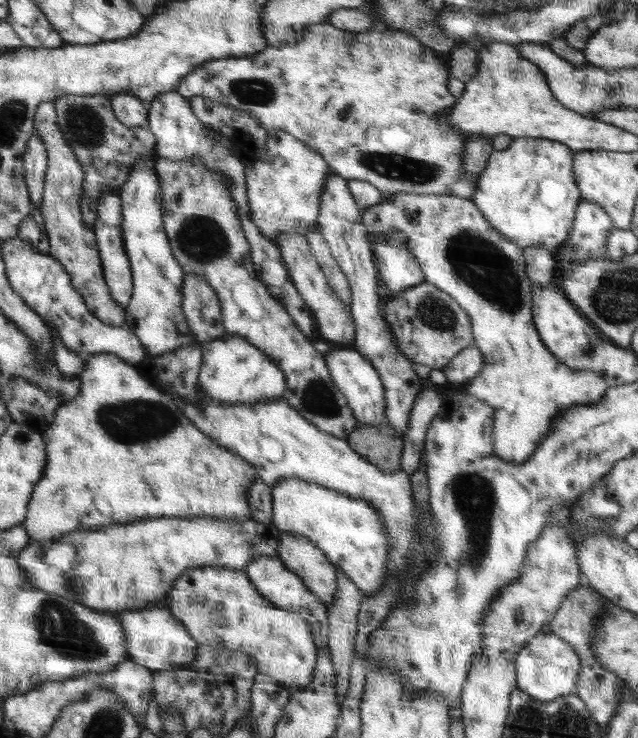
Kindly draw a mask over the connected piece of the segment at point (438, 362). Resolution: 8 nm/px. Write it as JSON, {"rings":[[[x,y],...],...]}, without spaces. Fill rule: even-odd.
{"rings":[[[428,282],[391,297],[382,305],[382,310],[396,345],[409,362],[444,370],[454,356],[475,344],[472,324],[466,311],[446,292]]]}

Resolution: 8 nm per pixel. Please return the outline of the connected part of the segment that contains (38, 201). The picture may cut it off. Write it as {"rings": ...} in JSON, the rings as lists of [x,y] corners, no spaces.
{"rings":[[[33,129],[33,136],[26,145],[25,152],[25,181],[29,187],[30,202],[33,208],[41,209],[44,192],[44,180],[47,173],[47,154],[44,141],[40,141],[40,135]]]}

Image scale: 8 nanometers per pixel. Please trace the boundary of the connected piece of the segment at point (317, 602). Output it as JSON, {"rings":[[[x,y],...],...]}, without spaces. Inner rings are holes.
{"rings":[[[259,556],[253,559],[243,570],[248,575],[248,579],[252,581],[254,587],[258,589],[258,592],[264,598],[267,598],[270,603],[277,607],[282,607],[291,613],[302,615],[302,618],[306,619],[310,627],[310,633],[312,633],[312,641],[318,647],[317,652],[320,652],[322,647],[327,646],[329,641],[327,606],[322,603],[322,599],[318,595],[314,595],[304,585],[300,576],[294,573],[294,571],[291,571],[278,556]]]}

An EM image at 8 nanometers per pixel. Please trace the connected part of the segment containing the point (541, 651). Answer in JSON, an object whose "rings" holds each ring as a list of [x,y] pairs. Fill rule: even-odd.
{"rings":[[[537,633],[516,656],[517,688],[538,701],[549,702],[554,698],[575,694],[580,672],[580,657],[570,643],[554,633]]]}

